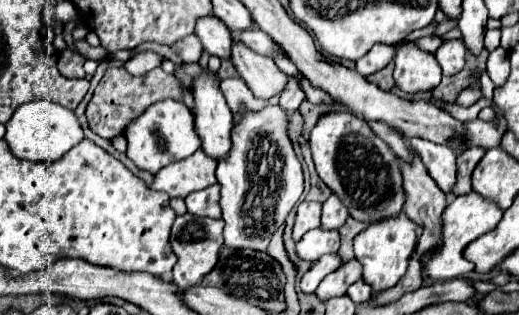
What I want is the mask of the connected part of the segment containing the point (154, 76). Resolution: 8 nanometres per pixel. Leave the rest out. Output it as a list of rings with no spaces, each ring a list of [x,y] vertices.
[[[122,66],[108,68],[86,108],[90,130],[112,142],[114,138],[124,136],[124,130],[130,124],[130,120],[136,120],[150,104],[168,98],[178,102],[182,100],[182,86],[174,78],[174,74],[166,74],[162,68],[154,68],[146,74],[146,78],[142,78],[128,74]]]

